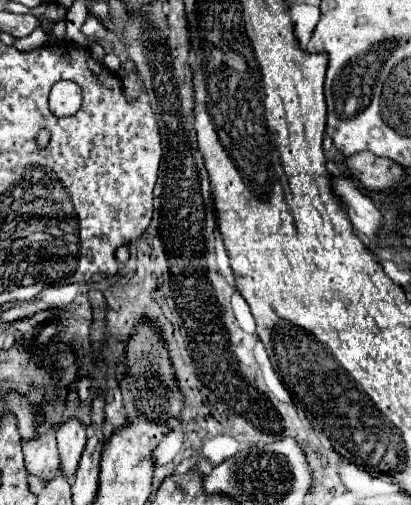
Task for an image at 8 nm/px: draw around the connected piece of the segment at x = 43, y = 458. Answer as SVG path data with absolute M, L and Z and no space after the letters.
M55 426L49 428L43 436L35 436L31 440L25 440L23 454L25 454L25 466L27 466L29 474L49 480L55 474L55 468L59 466Z

